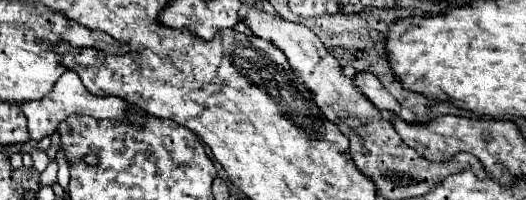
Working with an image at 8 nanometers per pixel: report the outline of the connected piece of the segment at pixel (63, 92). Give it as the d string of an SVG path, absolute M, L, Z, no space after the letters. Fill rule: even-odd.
M66 71L62 73L62 77L54 83L52 91L48 95L44 95L38 101L24 101L20 103L20 109L24 111L24 115L28 117L28 131L30 131L30 139L40 141L46 135L52 135L58 125L72 113L80 113L80 115L90 115L94 119L122 119L126 113L126 103L118 97L98 97L88 93L88 89L84 87L84 83L80 81L76 71Z

